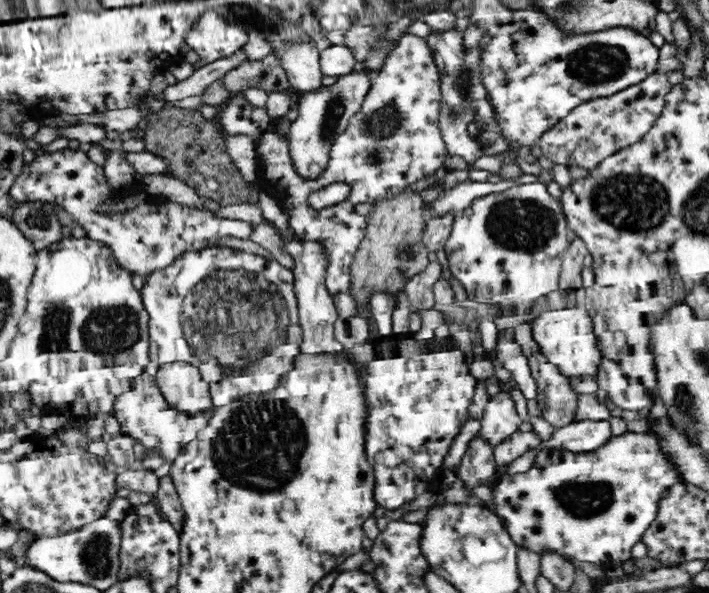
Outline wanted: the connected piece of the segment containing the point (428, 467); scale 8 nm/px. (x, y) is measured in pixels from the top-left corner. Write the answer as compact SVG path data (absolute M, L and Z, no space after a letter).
M417 341L415 345L414 358L396 356L360 365L363 378L367 379L367 399L372 406L372 418L368 418L368 460L372 464L375 481L373 502L376 508L384 508L386 511L412 504L419 495L429 490L428 485L431 482L439 478L444 456L448 454L452 440L468 420L467 410L476 382L470 375L460 350L432 353L426 350L424 341Z

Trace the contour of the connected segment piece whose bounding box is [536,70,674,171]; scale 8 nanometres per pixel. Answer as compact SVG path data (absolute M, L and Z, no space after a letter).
M658 70L642 82L628 86L620 92L595 98L572 109L540 136L536 144L542 154L557 164L580 166L591 171L620 149L635 145L655 126L667 108L667 96L674 89L666 73Z

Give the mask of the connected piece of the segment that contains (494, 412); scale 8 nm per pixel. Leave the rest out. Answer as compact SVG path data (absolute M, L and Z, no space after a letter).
M501 391L492 394L484 407L484 418L481 422L481 435L494 444L510 436L518 430L523 421L516 410L516 402L512 400L512 394Z

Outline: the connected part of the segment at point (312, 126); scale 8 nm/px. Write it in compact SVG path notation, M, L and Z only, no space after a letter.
M356 70L321 91L300 94L298 117L291 122L287 136L290 165L300 181L318 180L326 172L332 145L350 128L350 119L361 109L368 92L368 80L368 73Z

